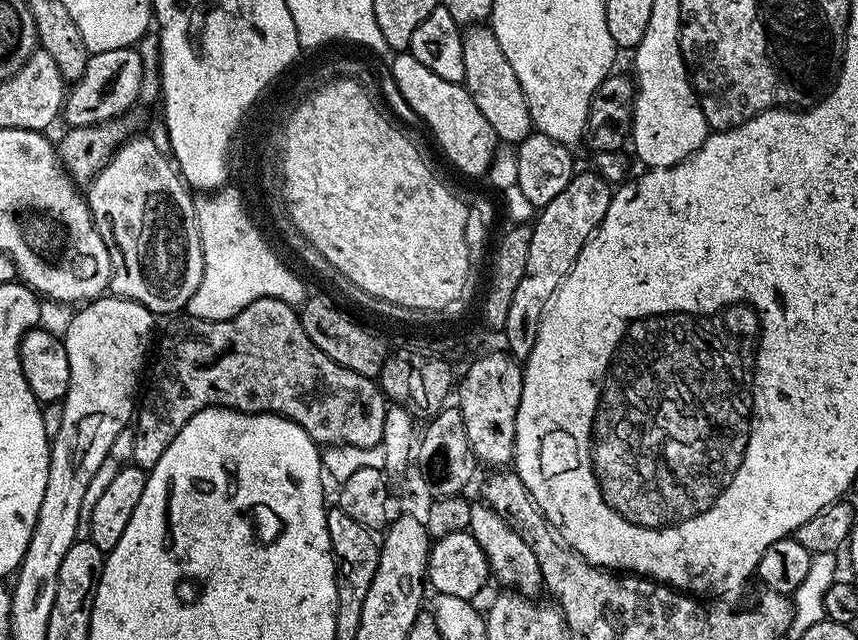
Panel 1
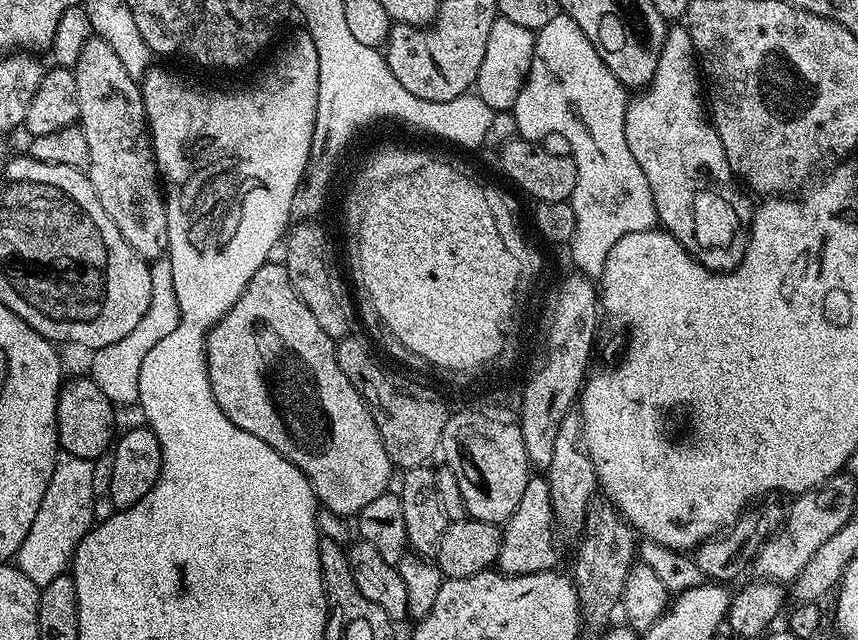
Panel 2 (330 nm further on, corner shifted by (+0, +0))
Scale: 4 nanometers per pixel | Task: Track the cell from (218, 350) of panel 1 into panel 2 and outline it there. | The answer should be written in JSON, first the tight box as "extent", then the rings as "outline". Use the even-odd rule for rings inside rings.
{"extent":[208,262,394,518],"outline":[[[269,262],[263,264],[254,274],[254,278],[250,278],[246,290],[242,290],[238,302],[234,302],[234,306],[230,306],[227,314],[209,330],[208,378],[210,386],[214,390],[214,398],[220,409],[228,415],[230,422],[234,422],[234,426],[254,434],[254,438],[262,438],[262,442],[266,442],[266,446],[278,450],[278,454],[282,454],[282,458],[286,458],[294,466],[298,466],[298,470],[302,470],[302,474],[310,482],[317,501],[323,507],[329,508],[334,514],[349,518],[359,517],[361,510],[370,502],[374,502],[374,498],[378,498],[382,493],[389,491],[391,484],[388,483],[392,480],[394,465],[386,446],[382,442],[382,434],[378,434],[378,426],[374,422],[372,413],[368,411],[368,405],[358,394],[358,390],[354,390],[350,378],[346,378],[346,374],[342,374],[342,366],[338,366],[333,337],[328,336],[326,330],[322,330],[322,326],[318,326],[314,314],[310,314],[310,306],[306,306],[306,302],[302,302],[302,298],[298,298],[294,286],[290,282],[288,269],[284,267],[283,263]]]}

